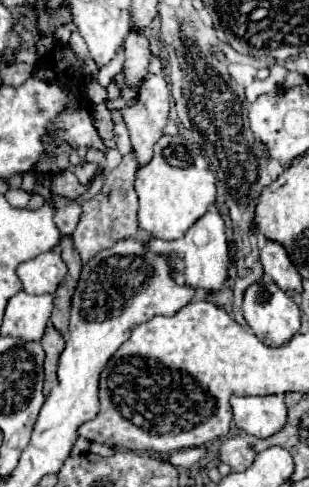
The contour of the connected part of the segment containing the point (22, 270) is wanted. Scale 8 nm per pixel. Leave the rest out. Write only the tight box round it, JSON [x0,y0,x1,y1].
[16,251,66,295]

